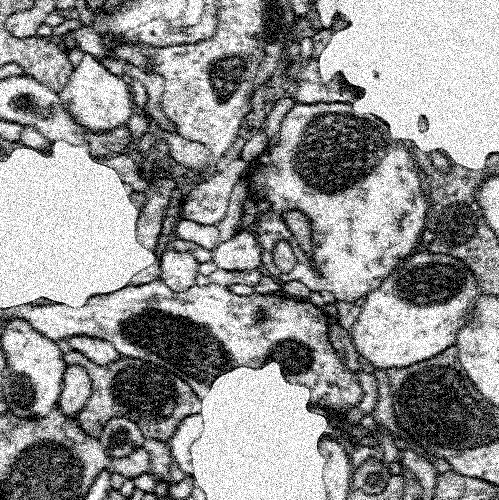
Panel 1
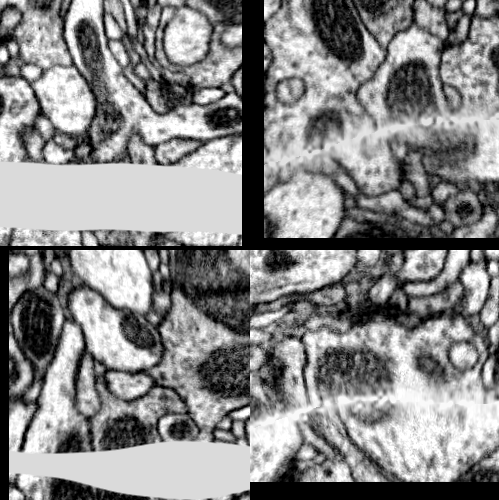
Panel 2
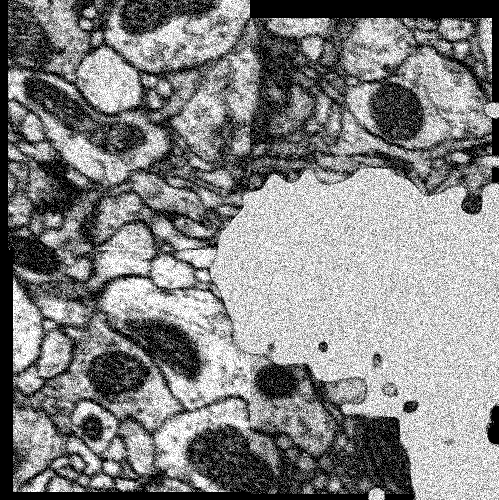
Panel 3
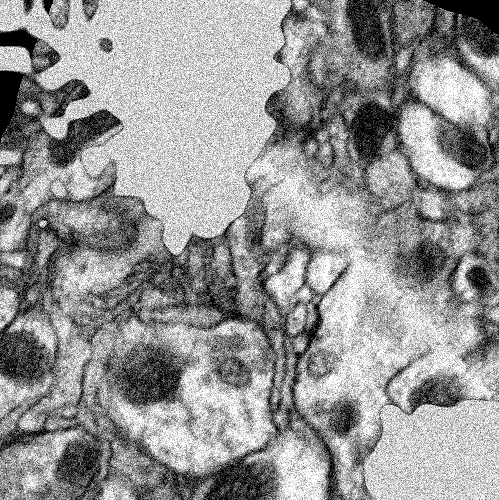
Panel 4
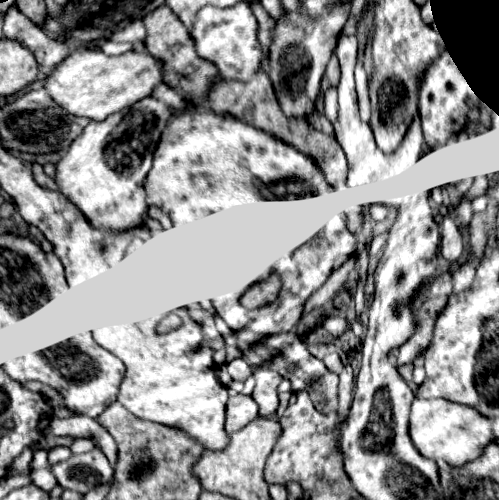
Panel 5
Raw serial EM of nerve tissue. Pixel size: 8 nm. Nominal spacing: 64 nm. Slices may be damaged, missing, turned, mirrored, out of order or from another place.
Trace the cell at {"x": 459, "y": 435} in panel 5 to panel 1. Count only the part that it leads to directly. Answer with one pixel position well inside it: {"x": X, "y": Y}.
{"x": 99, "y": 101}

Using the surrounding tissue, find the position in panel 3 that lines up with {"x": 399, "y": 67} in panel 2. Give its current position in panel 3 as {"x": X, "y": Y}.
{"x": 194, "y": 436}

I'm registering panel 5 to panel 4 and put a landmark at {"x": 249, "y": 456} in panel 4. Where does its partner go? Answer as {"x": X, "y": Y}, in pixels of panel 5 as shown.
{"x": 149, "y": 166}

